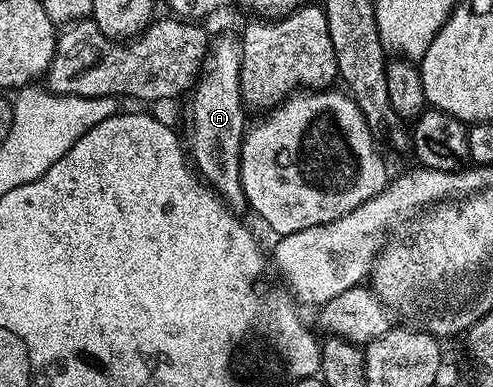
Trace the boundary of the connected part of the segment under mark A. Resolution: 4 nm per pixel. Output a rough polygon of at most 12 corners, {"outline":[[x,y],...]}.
{"outline":[[221,35],[192,88],[191,159],[246,202],[241,40]]}

